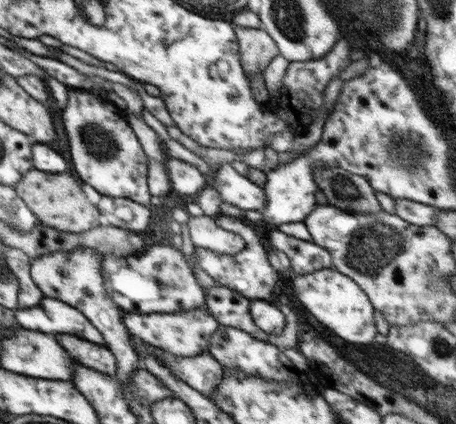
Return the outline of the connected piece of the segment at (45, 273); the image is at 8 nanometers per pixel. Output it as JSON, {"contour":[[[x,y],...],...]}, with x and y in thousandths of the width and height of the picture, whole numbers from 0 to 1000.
{"contour":[[[175,585],[175,590],[136,594],[136,599],[118,594],[118,599],[92,601],[68,616],[68,658],[96,698],[134,708],[167,726],[226,788],[230,816],[257,849],[257,877],[250,889],[272,910],[283,908],[292,882],[311,861],[309,849],[303,849],[303,835],[281,811],[281,783],[270,762],[272,736],[232,693],[221,644],[226,608],[228,604],[219,604],[211,590],[197,590],[197,585]]]}

